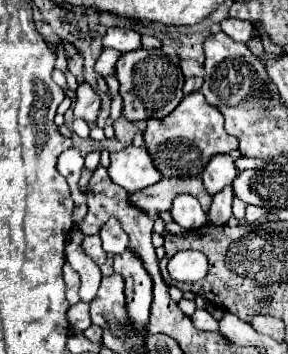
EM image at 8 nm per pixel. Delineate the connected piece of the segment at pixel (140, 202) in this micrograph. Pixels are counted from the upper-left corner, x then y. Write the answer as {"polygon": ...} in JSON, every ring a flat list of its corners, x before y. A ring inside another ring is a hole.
{"polygon":[[162,178,160,182,130,194,130,204,142,210,144,214,158,216,162,212,168,212,172,206,172,200,180,194,196,196,204,212,210,210,212,196,206,192,202,178]]}

